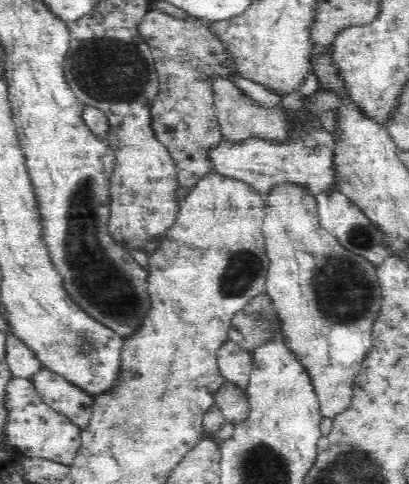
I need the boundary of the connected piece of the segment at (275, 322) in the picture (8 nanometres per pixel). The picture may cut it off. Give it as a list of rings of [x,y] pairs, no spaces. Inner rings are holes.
[[[268,293],[250,300],[247,306],[233,316],[229,339],[249,351],[264,346],[281,332],[281,320],[274,301]]]

